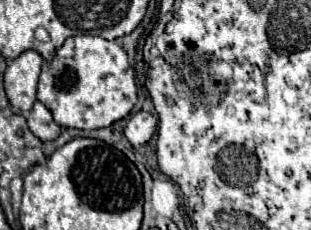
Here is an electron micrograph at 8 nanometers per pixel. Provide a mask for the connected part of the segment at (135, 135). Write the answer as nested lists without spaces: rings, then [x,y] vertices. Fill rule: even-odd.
[[[139,111],[133,117],[129,117],[123,133],[133,147],[141,147],[151,139],[151,135],[155,133],[155,127],[157,127],[155,117],[147,111]]]

